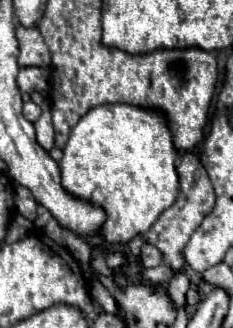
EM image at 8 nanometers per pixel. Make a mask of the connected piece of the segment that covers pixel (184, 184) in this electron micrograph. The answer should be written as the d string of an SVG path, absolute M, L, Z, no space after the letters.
M186 152L180 162L178 162L178 180L180 180L180 194L176 198L176 202L172 204L172 208L164 210L162 216L156 220L156 224L144 234L144 242L156 246L162 256L164 256L164 264L168 268L172 268L174 272L184 272L184 246L190 240L192 232L198 228L198 224L204 220L204 216L214 208L214 188L208 180L208 174L204 170L204 166L200 164L198 156L192 152Z

